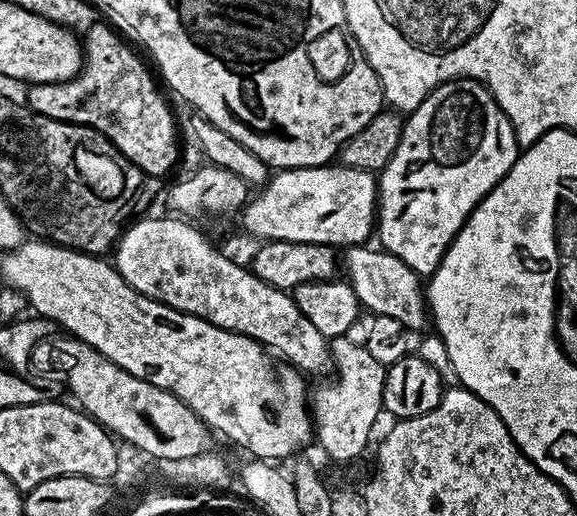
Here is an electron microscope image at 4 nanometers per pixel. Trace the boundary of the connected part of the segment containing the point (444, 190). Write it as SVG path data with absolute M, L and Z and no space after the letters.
M450 79L448 83L442 83L435 88L417 105L417 109L406 116L401 133L401 141L397 141L397 150L393 152L393 157L384 165L382 171L378 172L377 182L379 185L379 205L377 208L377 239L378 246L390 254L395 254L407 266L411 266L415 272L430 273L437 269L437 265L442 261L444 253L449 249L451 242L455 240L455 234L463 228L469 213L479 204L485 196L509 173L509 169L515 164L520 153L520 146L515 140L515 130L505 117L505 113L497 105L497 101L489 93L489 89L476 79Z

